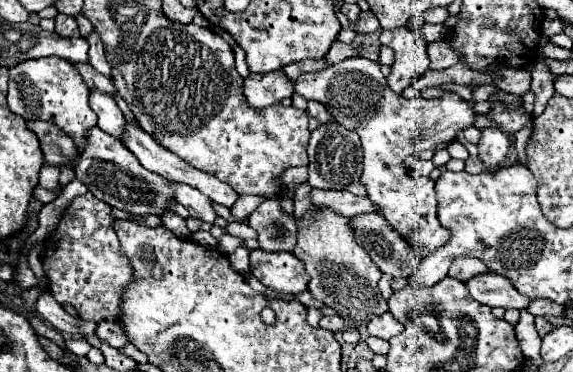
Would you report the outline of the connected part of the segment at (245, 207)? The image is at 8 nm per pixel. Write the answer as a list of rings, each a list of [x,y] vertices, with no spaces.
[[[240,195],[236,203],[231,207],[231,213],[236,219],[245,220],[265,199],[254,195]]]

